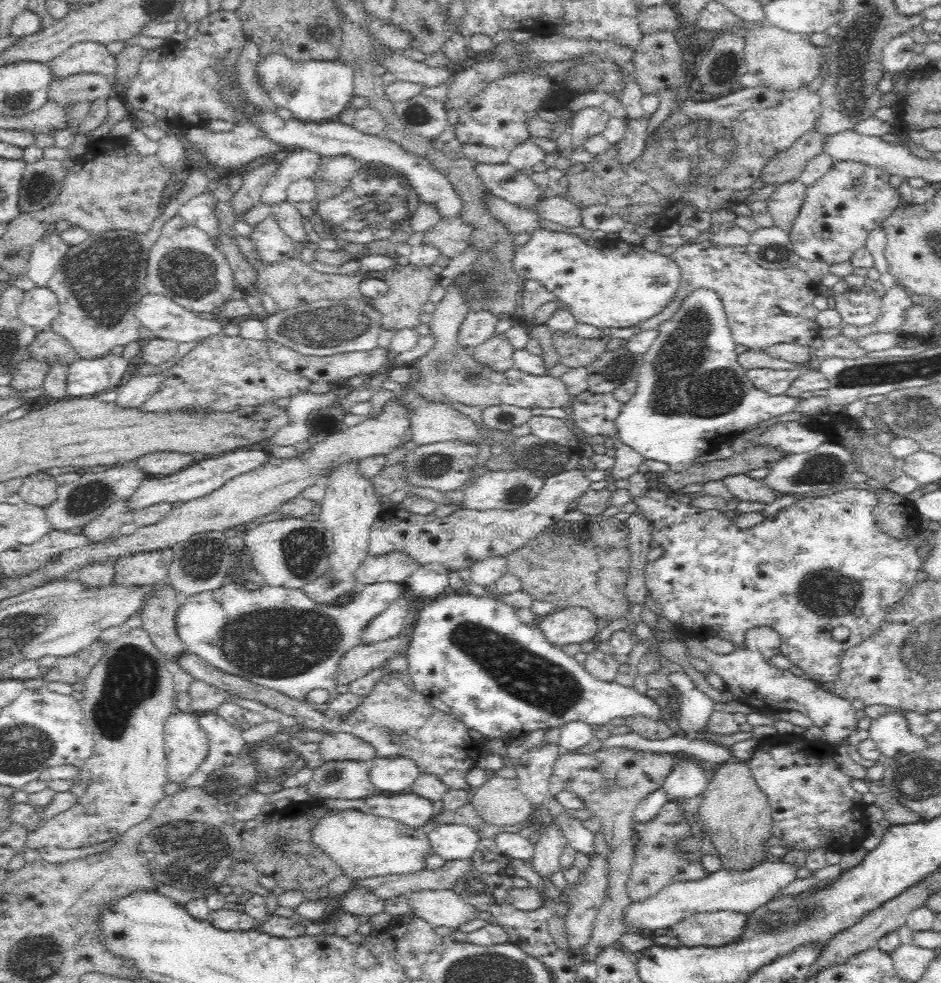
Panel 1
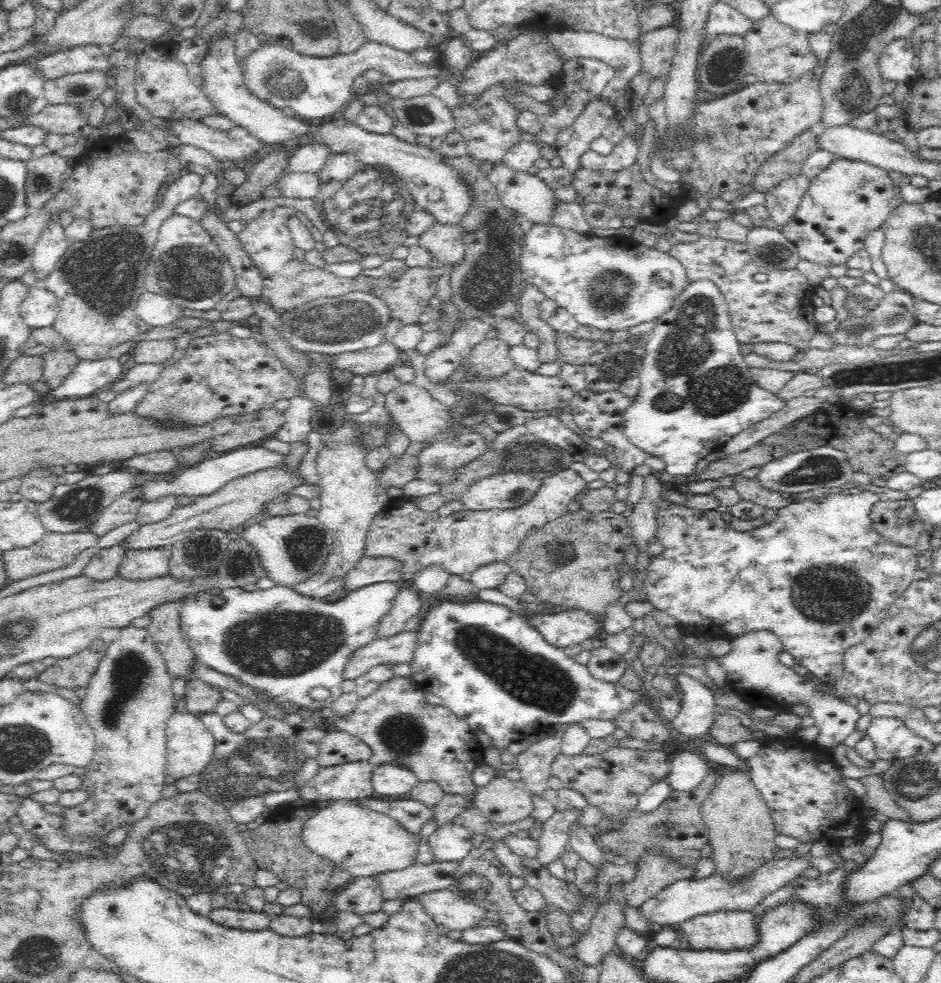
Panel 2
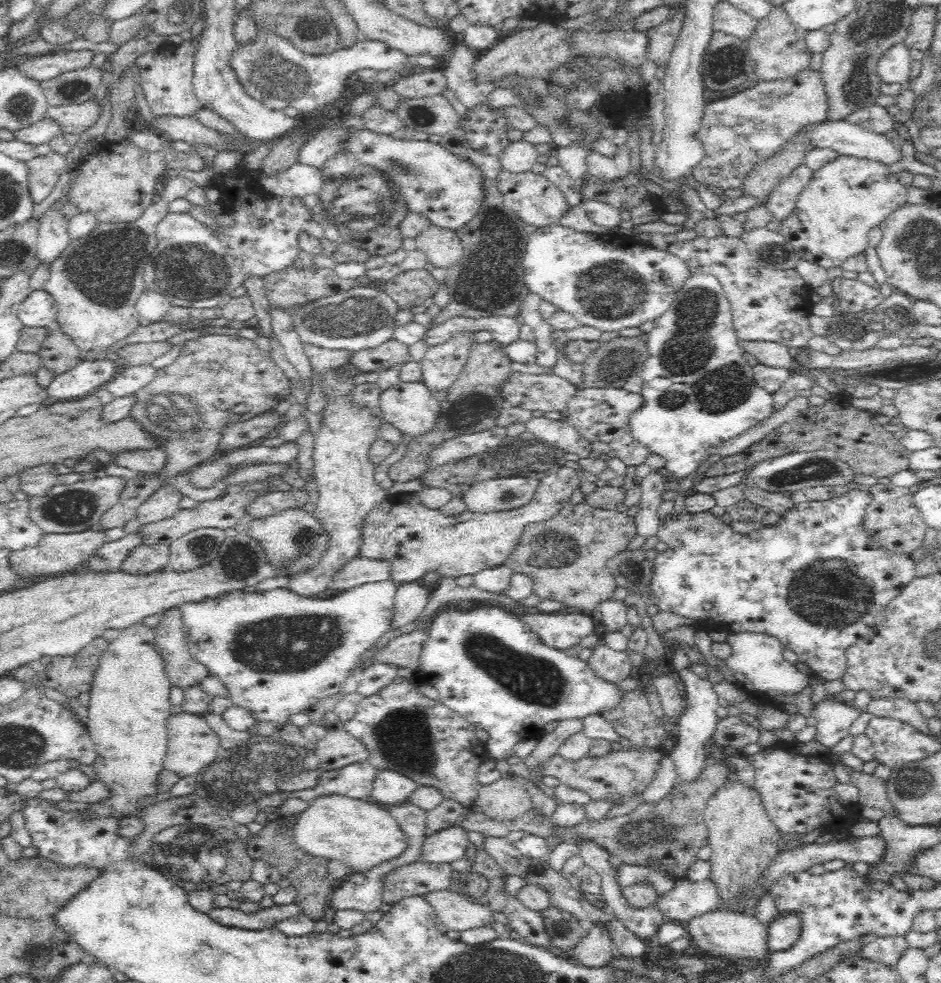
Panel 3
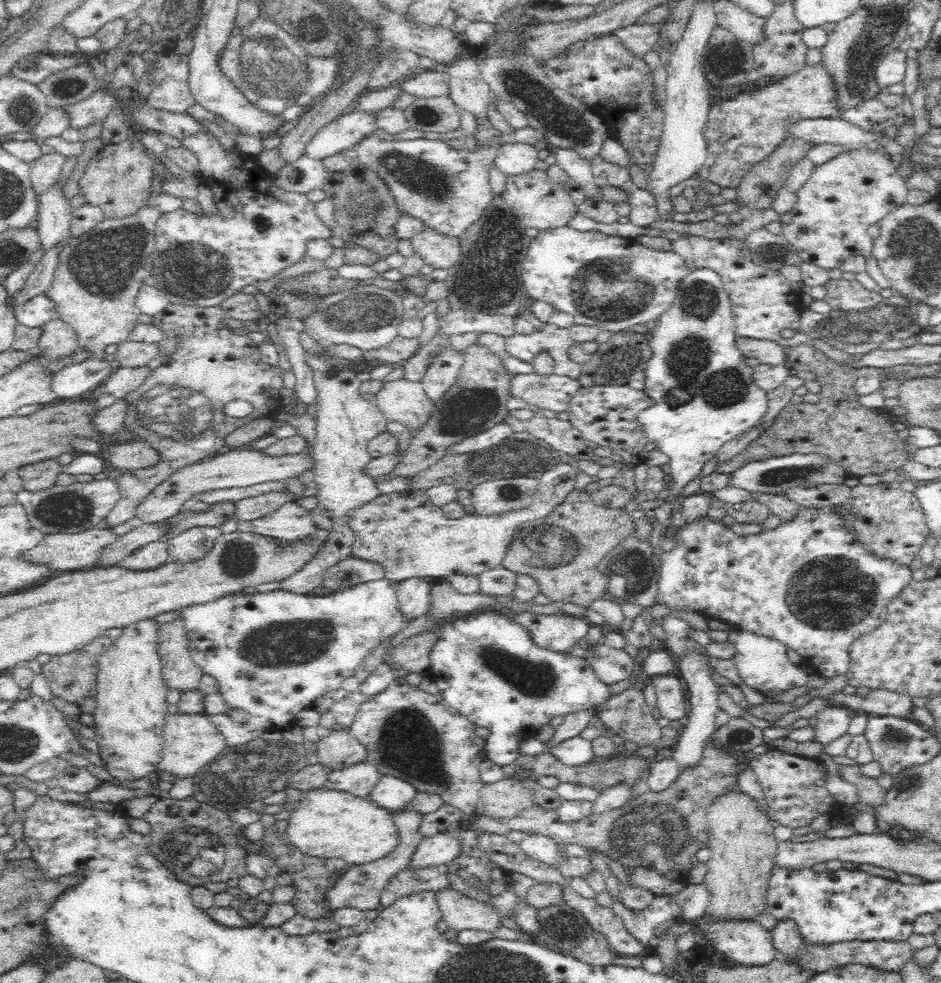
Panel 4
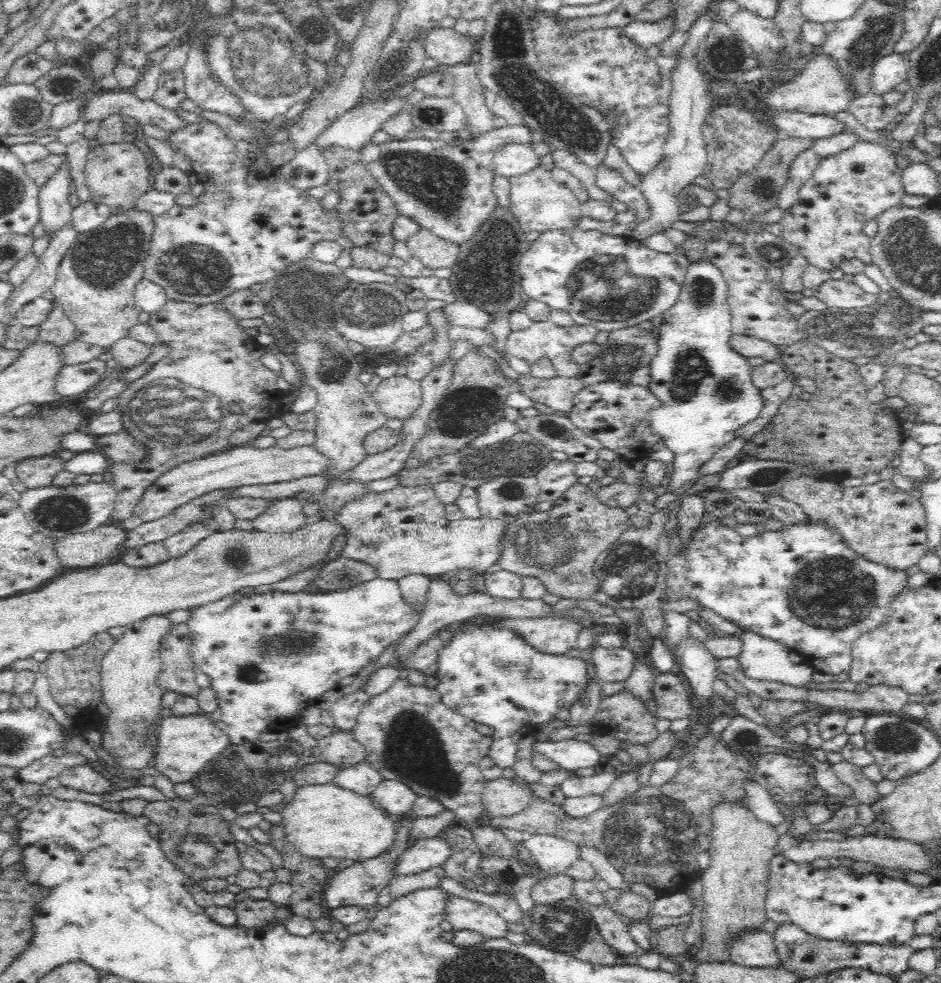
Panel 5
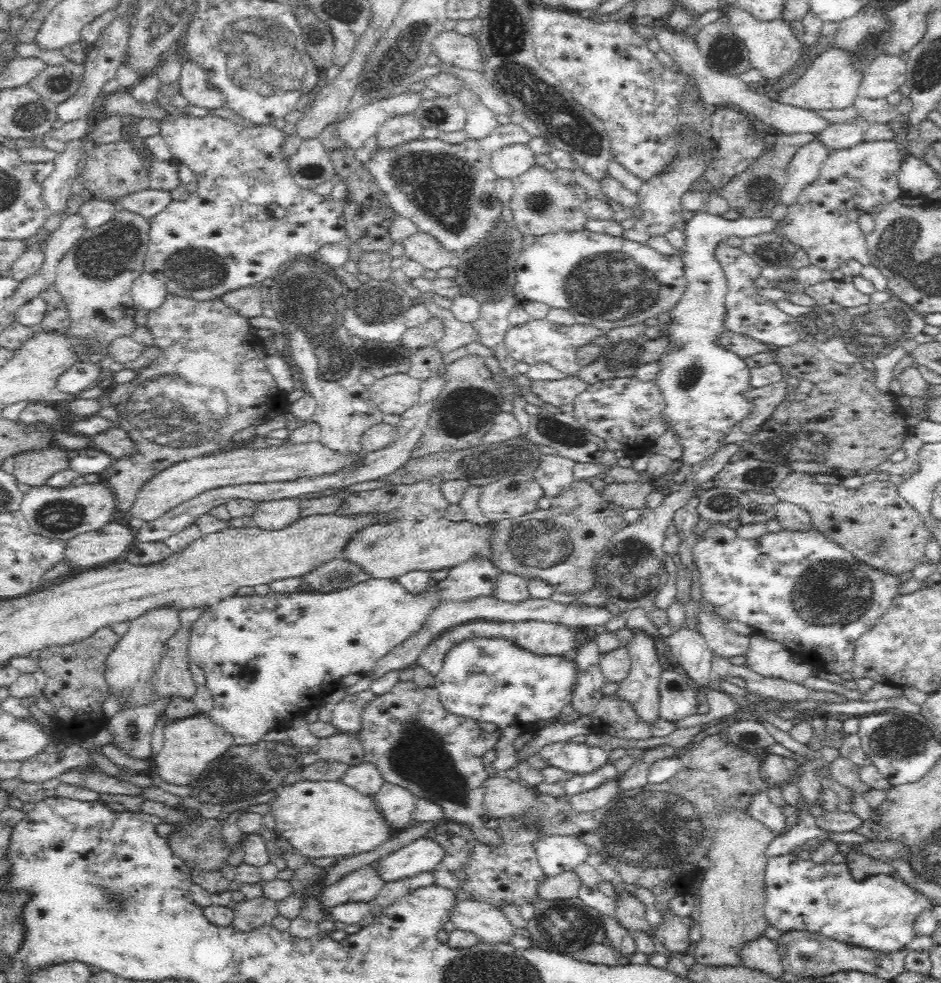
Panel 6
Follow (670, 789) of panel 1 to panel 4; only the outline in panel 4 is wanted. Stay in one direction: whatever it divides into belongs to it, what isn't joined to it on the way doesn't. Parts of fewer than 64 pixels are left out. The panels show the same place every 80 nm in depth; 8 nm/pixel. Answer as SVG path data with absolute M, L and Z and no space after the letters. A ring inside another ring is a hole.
M688 653L681 661L677 661L676 674L682 679L686 692L690 695L688 702L690 702L690 712L685 715L681 721L680 734L678 736L676 745L669 751L669 755L680 765L681 770L695 767L702 758L704 745L710 739L714 739L717 725L714 714L718 712L718 694L719 688L710 677L709 668L711 666L702 654Z

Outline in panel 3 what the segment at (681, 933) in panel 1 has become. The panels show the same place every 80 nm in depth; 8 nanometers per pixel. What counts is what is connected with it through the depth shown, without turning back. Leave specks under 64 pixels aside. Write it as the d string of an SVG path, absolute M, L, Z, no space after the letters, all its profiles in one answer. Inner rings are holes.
M716 909L686 922L686 937L702 952L726 959L750 959L757 961L769 956L767 926L760 923L748 911Z

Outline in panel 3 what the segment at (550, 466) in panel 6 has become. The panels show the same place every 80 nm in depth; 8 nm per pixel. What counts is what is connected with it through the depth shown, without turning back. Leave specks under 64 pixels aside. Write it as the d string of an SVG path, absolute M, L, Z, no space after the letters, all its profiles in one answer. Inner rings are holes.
M557 467L556 474L550 474L539 480L534 499L521 508L511 510L491 511L478 513L467 511L456 517L448 517L439 510L430 510L420 503L417 495L388 496L380 506L372 510L364 518L362 530L362 542L358 556L374 559L387 560L392 565L391 579L397 584L412 583L424 576L426 572L437 572L442 576L454 578L462 574L476 574L492 566L500 566L515 551L520 539L523 538L523 530L530 524L540 524L552 520L560 510L564 510L571 501L571 496L580 489L584 479L578 476L578 472L572 468Z

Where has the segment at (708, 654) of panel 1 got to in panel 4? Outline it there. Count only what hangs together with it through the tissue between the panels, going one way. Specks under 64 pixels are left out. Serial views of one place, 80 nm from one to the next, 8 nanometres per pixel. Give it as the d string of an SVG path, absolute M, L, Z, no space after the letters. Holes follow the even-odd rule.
M731 629L728 631L727 640L734 645L733 664L742 678L742 684L746 684L763 695L768 691L772 694L772 692L800 688L808 682L810 671L805 671L804 665L792 663L786 655L787 648L781 642L753 632ZM828 704L822 710L816 712L817 724L813 741L822 745L830 745L836 739L848 733L848 725L858 712L849 707Z

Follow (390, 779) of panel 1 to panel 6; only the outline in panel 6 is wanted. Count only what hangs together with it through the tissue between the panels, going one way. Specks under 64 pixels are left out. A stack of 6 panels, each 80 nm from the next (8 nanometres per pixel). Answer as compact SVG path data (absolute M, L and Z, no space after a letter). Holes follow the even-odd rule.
M384 782L372 797L394 832L402 831L413 822L412 811L418 798L411 790Z

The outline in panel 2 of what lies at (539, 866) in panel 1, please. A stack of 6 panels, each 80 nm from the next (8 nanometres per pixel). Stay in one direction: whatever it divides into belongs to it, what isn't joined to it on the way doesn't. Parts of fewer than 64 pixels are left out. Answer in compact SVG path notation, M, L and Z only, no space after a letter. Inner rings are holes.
M566 807L555 813L543 824L543 831L536 841L538 852L535 859L542 867L548 867L551 862L560 858L568 847L570 824L578 821L577 810Z

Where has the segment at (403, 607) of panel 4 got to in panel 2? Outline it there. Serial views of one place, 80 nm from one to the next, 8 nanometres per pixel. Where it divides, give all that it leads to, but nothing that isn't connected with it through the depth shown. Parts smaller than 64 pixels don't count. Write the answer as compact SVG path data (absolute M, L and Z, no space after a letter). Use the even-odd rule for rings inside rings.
M403 584L388 614L378 620L376 639L385 639L404 631L407 620L421 615L427 602L416 590Z

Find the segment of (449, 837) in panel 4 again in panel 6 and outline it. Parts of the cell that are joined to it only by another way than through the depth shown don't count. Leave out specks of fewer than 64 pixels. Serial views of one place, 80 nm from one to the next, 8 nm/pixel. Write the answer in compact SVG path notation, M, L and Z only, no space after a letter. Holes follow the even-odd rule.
M422 837L374 863L385 882L394 882L435 870L444 855L445 850L432 837Z

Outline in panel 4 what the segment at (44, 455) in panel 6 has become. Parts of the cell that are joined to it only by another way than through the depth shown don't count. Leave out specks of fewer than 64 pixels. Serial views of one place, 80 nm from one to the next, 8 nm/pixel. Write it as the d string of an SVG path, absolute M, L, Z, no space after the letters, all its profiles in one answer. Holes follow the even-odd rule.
M46 460L46 462L24 466L17 472L24 481L24 490L36 493L49 490L57 484L58 476L61 474L61 466L56 460Z

